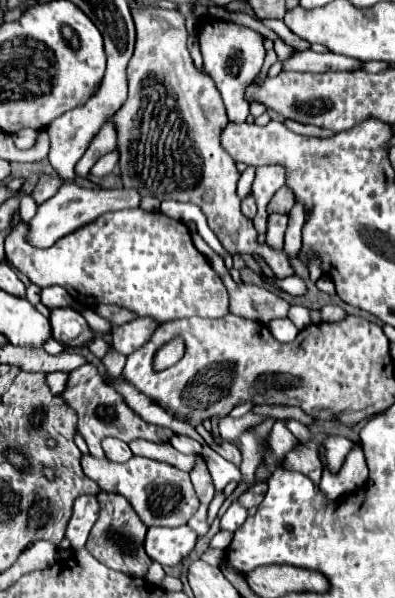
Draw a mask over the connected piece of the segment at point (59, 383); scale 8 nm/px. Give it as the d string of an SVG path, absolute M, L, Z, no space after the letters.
M49 372L47 374L47 384L49 384L51 392L55 392L55 394L65 390L65 382L67 382L67 372Z

